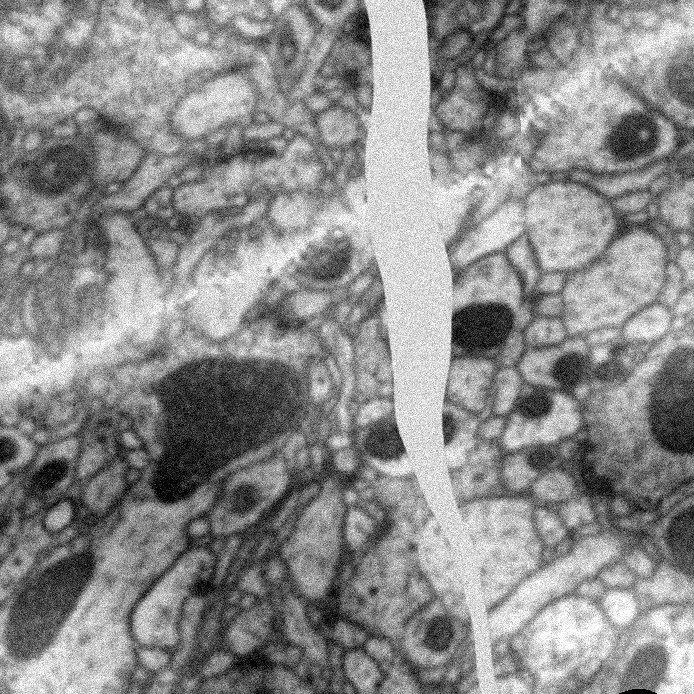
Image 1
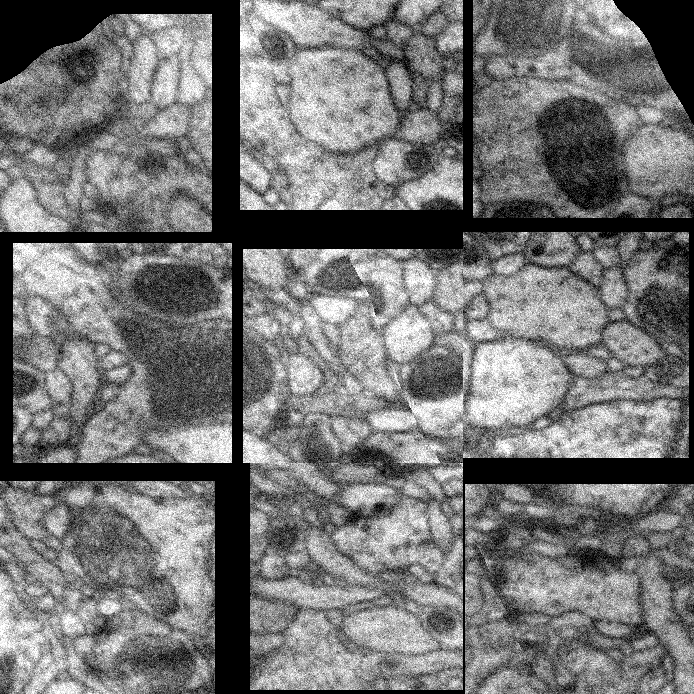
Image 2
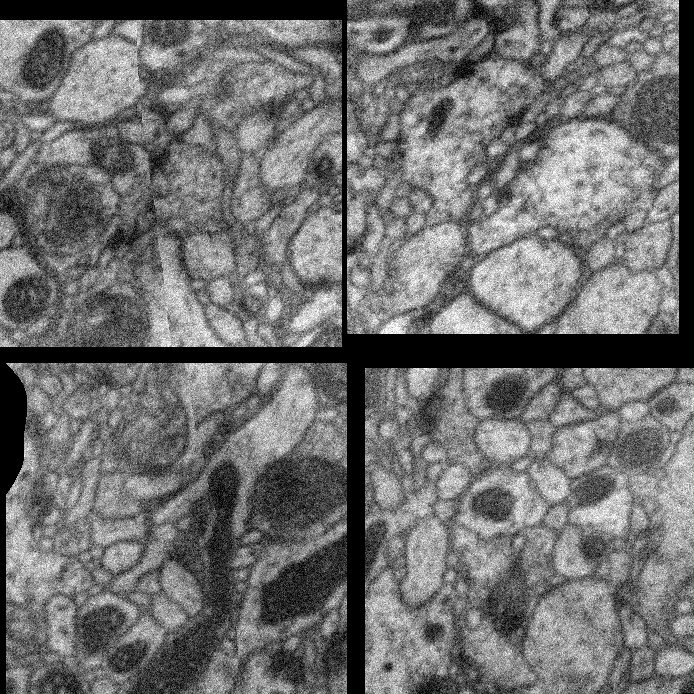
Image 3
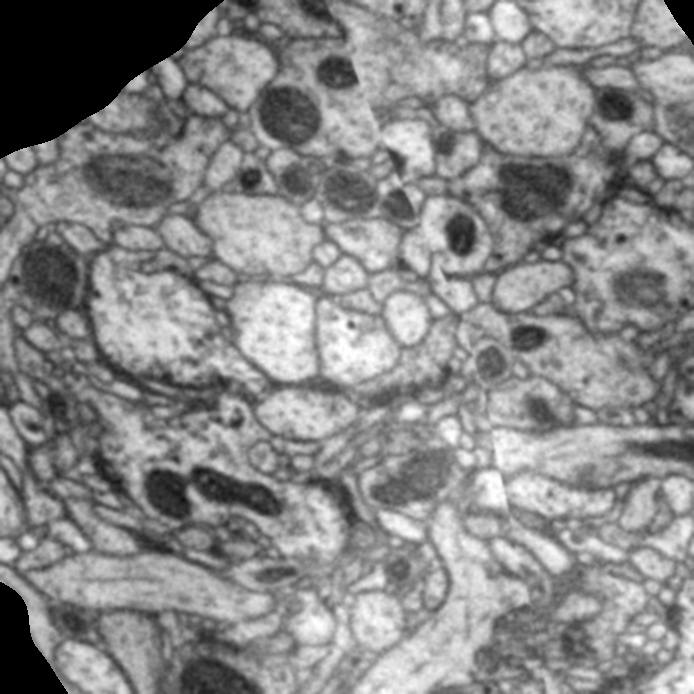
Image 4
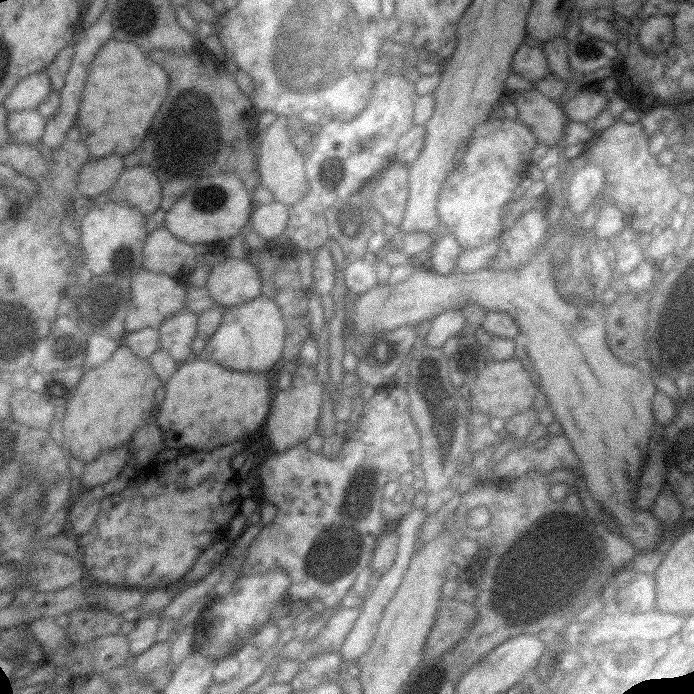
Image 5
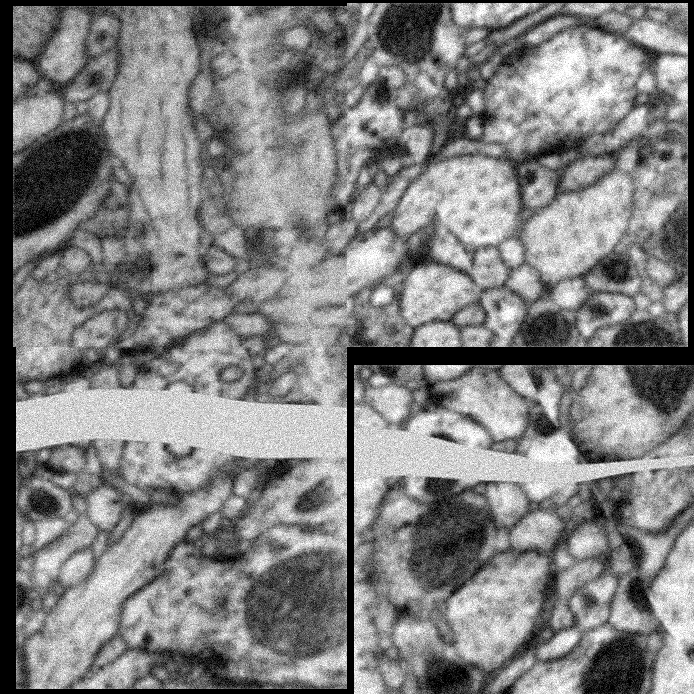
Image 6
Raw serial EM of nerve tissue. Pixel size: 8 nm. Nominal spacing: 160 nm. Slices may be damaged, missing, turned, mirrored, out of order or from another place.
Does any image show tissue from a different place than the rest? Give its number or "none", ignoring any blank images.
none

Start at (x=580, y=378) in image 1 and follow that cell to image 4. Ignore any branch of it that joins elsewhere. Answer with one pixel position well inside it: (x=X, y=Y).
(x=375, y=243)

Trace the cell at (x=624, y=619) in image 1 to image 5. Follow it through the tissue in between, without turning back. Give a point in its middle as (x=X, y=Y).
(x=30, y=92)

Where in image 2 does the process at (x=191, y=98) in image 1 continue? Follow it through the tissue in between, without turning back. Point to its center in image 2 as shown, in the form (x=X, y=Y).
(x=386, y=628)

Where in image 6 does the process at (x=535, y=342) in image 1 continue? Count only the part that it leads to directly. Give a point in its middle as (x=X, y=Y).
(x=487, y=269)

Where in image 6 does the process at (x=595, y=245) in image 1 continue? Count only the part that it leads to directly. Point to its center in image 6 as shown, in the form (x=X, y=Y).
(x=479, y=200)

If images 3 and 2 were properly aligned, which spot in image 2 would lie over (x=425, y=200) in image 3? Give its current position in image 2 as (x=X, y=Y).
(x=482, y=538)

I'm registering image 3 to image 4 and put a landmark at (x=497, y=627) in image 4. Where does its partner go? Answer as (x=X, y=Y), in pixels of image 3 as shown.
(x=178, y=402)

